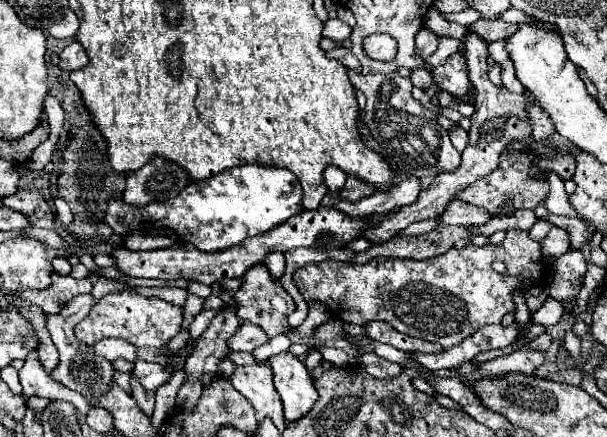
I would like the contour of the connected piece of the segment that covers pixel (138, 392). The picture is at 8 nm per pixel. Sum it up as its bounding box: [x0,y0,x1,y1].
[131,378,155,416]

